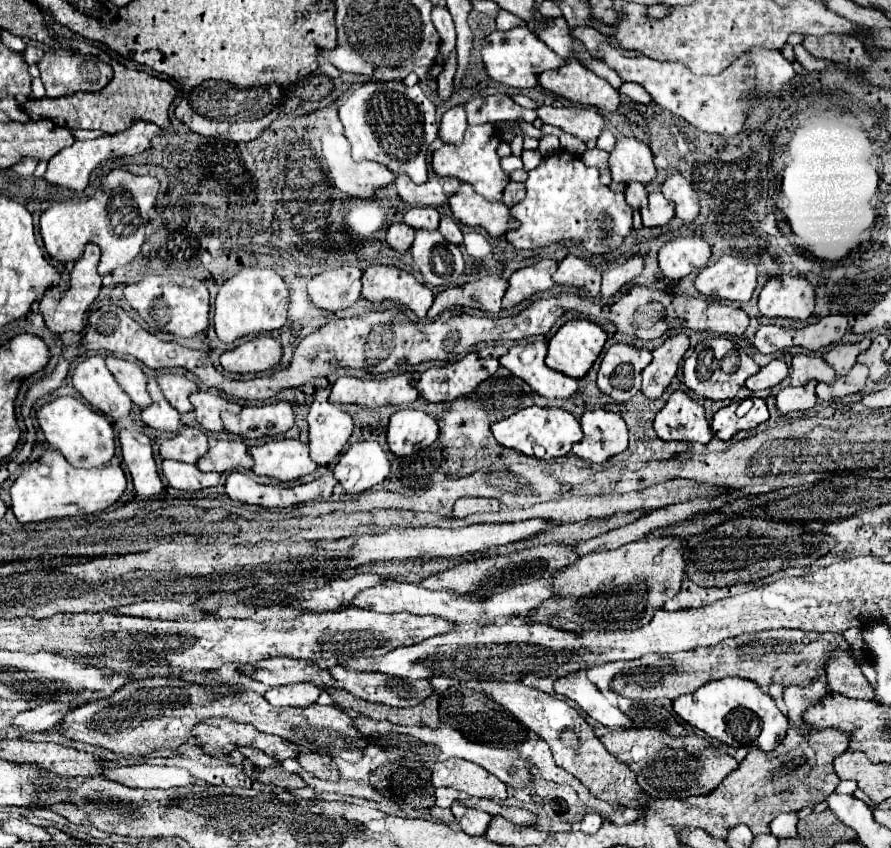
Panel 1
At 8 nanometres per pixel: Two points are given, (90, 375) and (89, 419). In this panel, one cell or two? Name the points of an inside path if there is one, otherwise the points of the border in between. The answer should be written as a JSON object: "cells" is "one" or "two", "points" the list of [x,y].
{"cells":"two","points":[[80,398],[91,405],[93,409],[105,414],[114,423]]}

